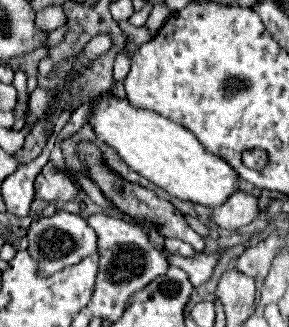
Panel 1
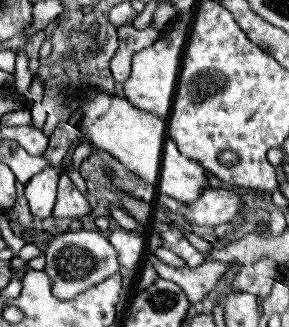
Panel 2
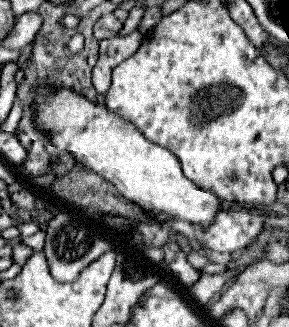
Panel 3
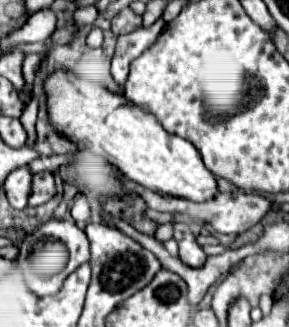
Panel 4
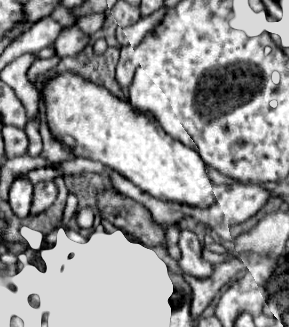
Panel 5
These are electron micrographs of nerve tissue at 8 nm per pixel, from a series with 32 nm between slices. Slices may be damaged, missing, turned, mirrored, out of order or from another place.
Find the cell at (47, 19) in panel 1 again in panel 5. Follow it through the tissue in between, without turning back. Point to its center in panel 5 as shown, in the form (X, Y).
(40, 36)

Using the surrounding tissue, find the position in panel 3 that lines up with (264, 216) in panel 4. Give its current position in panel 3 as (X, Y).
(262, 232)

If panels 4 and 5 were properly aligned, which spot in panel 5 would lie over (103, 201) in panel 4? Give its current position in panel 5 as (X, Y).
(107, 209)

